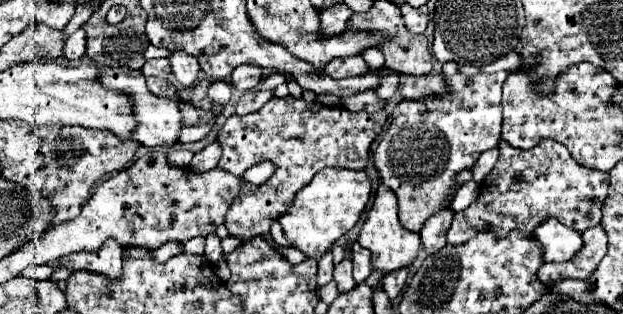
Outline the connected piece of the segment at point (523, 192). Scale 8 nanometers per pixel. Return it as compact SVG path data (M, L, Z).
M505 140L499 142L499 160L481 184L477 200L463 212L455 212L453 224L447 230L449 244L463 244L477 232L493 232L505 236L511 230L533 234L535 228L549 216L555 216L567 228L585 232L601 222L601 206L607 198L607 172L589 170L573 160L569 150L555 140L541 140L531 150L511 148Z

